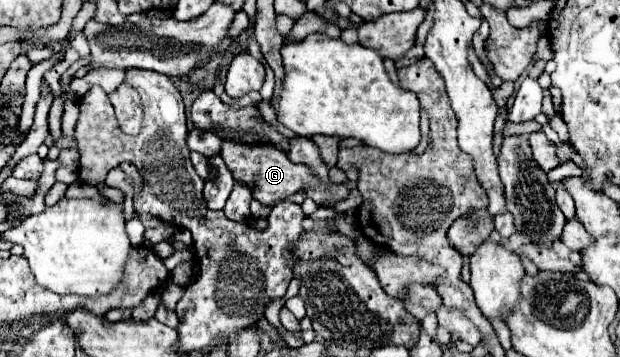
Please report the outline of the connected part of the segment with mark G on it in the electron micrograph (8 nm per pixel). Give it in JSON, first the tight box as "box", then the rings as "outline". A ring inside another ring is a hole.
{"box":[222,139,322,205],"outline":[[[224,139],[222,141],[222,155],[228,163],[228,169],[236,175],[236,181],[244,181],[252,187],[254,183],[254,199],[258,199],[262,205],[276,205],[284,201],[286,197],[306,191],[306,189],[316,189],[322,185],[320,177],[312,173],[312,167],[308,165],[296,165],[292,163],[284,151],[280,151],[272,143],[238,143],[234,139]]]}

